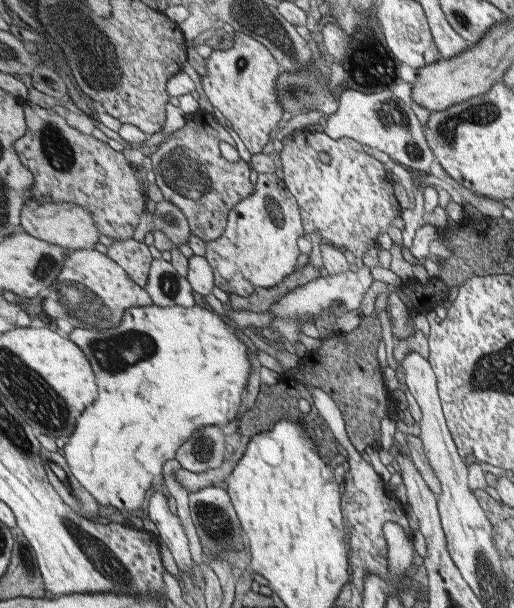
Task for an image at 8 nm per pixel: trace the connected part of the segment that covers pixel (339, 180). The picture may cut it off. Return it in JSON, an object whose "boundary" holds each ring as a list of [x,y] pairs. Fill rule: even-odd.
{"boundary":[[[299,130],[296,134],[284,138],[284,149],[280,152],[283,158],[285,181],[289,189],[297,196],[303,209],[303,221],[308,234],[321,234],[328,245],[347,251],[361,258],[370,246],[376,246],[380,232],[387,232],[394,218],[400,216],[400,206],[394,196],[392,180],[388,172],[376,158],[368,156],[362,144],[350,138],[336,140],[325,131],[313,133]],[[322,152],[332,156],[330,163],[322,160]]]}

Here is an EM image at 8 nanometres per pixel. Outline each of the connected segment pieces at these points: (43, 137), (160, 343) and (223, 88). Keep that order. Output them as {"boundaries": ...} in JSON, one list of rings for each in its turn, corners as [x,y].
{"boundaries":[[[[27,101],[25,105],[29,130],[26,137],[17,141],[16,147],[23,163],[36,175],[36,182],[40,182],[34,185],[33,194],[48,198],[50,202],[74,202],[85,206],[94,215],[102,234],[115,238],[116,241],[132,240],[148,206],[144,188],[140,186],[140,178],[136,174],[136,166],[122,151],[118,152],[96,136],[84,134],[82,130],[70,126],[70,122],[56,110],[42,108],[31,101]]],[[[157,305],[132,307],[127,310],[123,323],[120,326],[101,330],[88,328],[84,322],[70,315],[67,319],[76,328],[70,334],[70,338],[76,341],[76,344],[82,346],[84,352],[88,352],[88,356],[92,356],[92,360],[94,360],[92,364],[96,368],[96,374],[100,376],[100,392],[102,392],[102,396],[100,396],[100,400],[92,408],[88,408],[88,412],[80,418],[80,424],[78,424],[75,433],[66,440],[67,445],[64,448],[65,458],[69,462],[72,473],[99,500],[100,505],[106,507],[113,506],[117,510],[140,510],[144,506],[142,502],[146,502],[148,492],[152,490],[156,478],[164,476],[164,466],[170,460],[178,459],[180,449],[192,439],[196,431],[212,425],[224,427],[226,424],[230,424],[232,420],[237,420],[236,416],[242,413],[240,412],[242,410],[242,398],[244,398],[244,392],[246,392],[246,388],[250,384],[250,370],[252,370],[250,367],[252,366],[250,348],[236,334],[228,332],[228,328],[232,327],[222,320],[222,315],[200,305],[193,306],[192,308],[184,306],[162,307]]],[[[235,33],[235,36],[234,47],[213,50],[209,58],[204,59],[207,75],[202,76],[201,81],[210,103],[220,117],[231,122],[242,145],[252,154],[260,154],[284,118],[285,109],[278,90],[284,70],[276,55],[260,40],[244,33]]]]}

